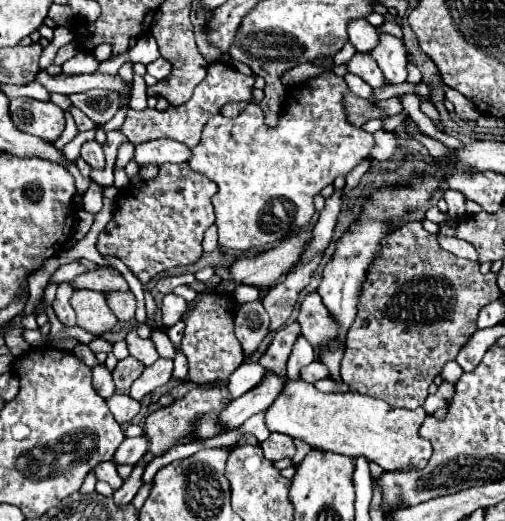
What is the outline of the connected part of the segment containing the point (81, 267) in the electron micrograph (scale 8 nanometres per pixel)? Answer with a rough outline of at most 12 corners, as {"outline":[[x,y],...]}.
{"outline":[[75,260],[51,276],[61,284],[77,278],[83,272],[97,270],[91,260]]}

